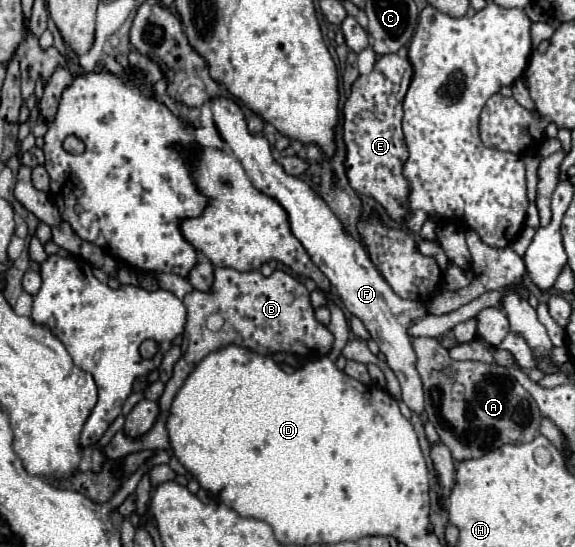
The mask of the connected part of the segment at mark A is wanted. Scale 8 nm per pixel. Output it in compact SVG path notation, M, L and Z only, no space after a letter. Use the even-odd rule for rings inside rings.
M414 338L412 348L416 352L416 370L424 384L428 420L434 424L440 440L450 448L456 462L462 458L480 458L506 442L522 444L538 436L538 422L542 414L538 412L534 398L530 398L530 394L508 374L506 366L496 362L456 362L436 338ZM456 382L464 384L468 392L468 398L462 402L456 402L450 396L452 384Z

